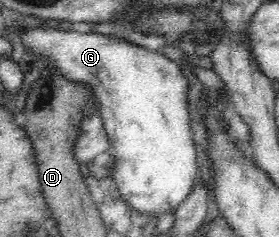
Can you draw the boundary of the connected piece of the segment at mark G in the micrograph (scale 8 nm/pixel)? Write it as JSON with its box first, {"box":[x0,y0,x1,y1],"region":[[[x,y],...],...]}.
{"box":[20,25,197,219],"region":[[[38,25],[29,27],[20,37],[25,46],[57,64],[65,78],[88,84],[92,88],[101,117],[101,128],[105,129],[109,139],[107,152],[110,155],[110,174],[113,175],[119,195],[129,203],[129,207],[139,215],[157,219],[176,210],[189,196],[197,180],[195,143],[189,129],[189,84],[180,63],[169,60],[157,51],[149,52],[139,45],[117,41],[95,32],[54,30]]]}

